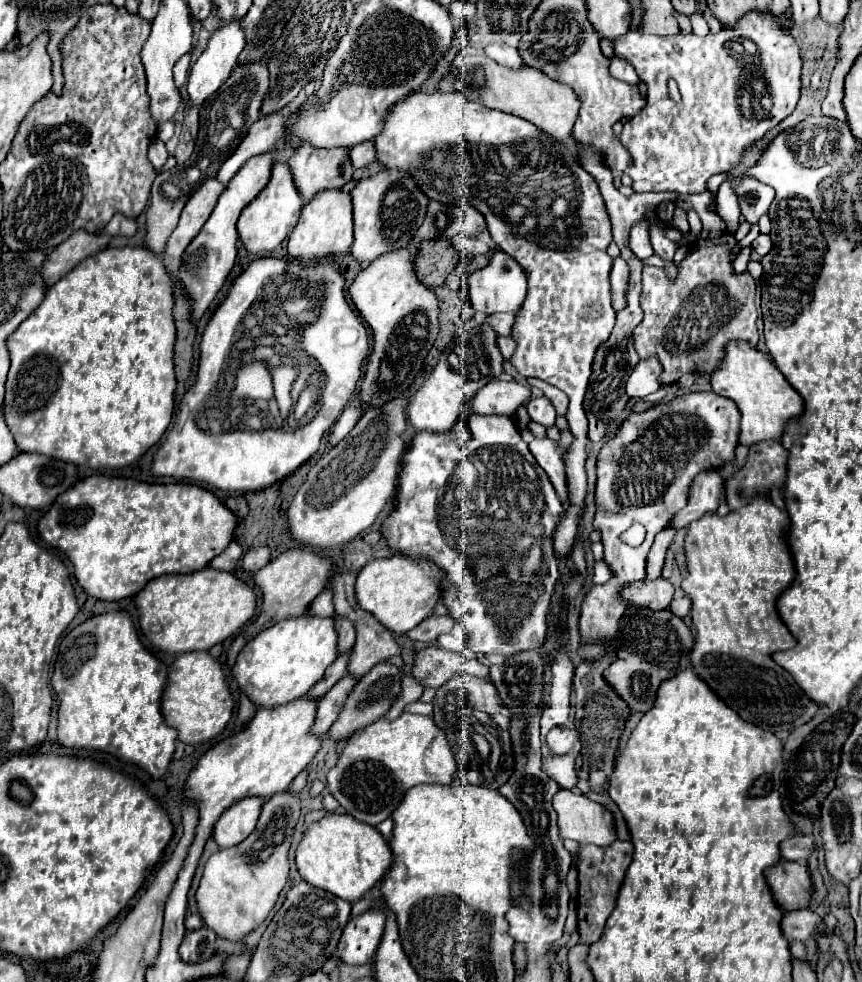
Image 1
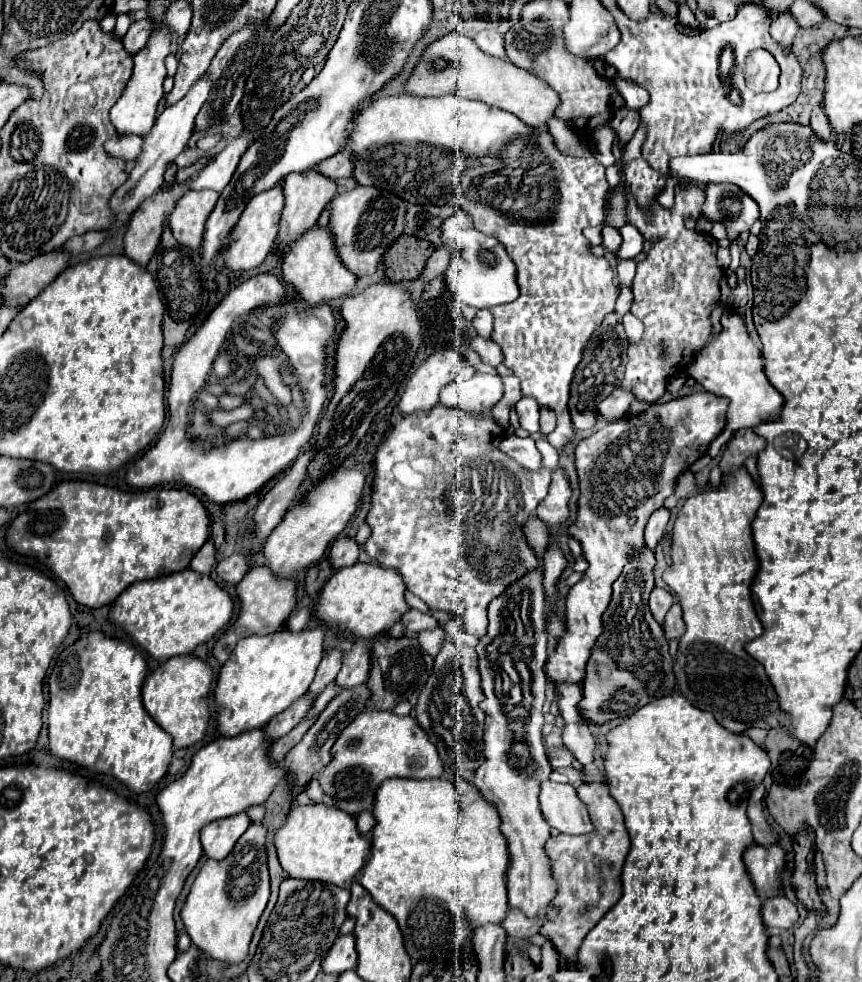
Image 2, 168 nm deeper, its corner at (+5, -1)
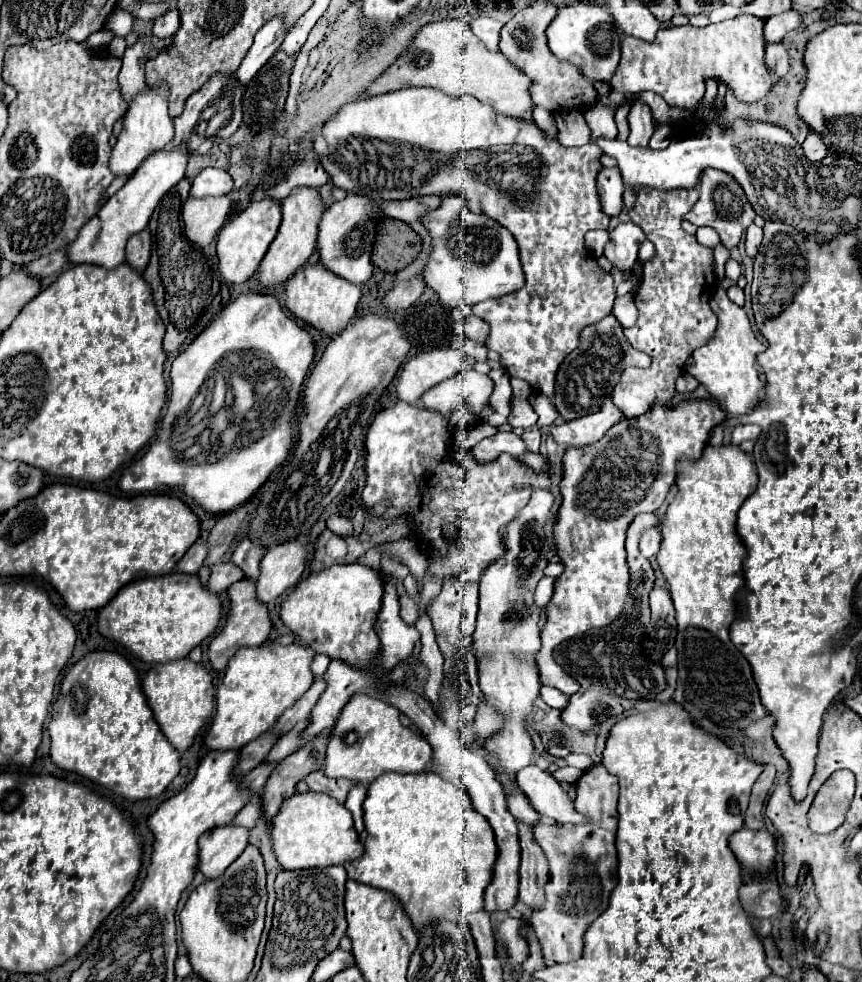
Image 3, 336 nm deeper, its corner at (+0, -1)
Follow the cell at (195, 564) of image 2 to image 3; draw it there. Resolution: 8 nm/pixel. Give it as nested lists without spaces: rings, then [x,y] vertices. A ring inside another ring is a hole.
[[[195,543],[187,553],[185,553],[185,557],[177,563],[177,571],[181,571],[181,573],[199,573],[199,569],[203,567],[203,563],[205,563],[205,559],[207,559],[207,545],[203,545],[203,543]]]

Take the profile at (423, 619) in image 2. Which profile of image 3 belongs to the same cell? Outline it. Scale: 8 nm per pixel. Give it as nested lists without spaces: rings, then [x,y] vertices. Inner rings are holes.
[[[403,595],[403,597],[399,599],[399,603],[401,603],[401,617],[403,617],[403,621],[409,623],[409,625],[415,625],[417,619],[419,619],[417,603],[415,603],[411,597],[407,597],[407,595]]]

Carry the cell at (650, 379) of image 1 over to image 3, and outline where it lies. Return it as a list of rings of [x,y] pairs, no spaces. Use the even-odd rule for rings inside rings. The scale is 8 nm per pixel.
[[[607,397],[597,413],[567,421],[563,425],[553,425],[551,435],[563,447],[581,447],[581,445],[585,447],[599,441],[621,419],[623,419],[623,413],[619,413],[611,397]]]

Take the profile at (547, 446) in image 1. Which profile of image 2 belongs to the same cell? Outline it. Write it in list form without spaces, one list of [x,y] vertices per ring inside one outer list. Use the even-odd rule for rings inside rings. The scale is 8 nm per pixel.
[[[506,435],[498,449],[502,453],[506,453],[508,457],[514,457],[522,467],[530,469],[530,471],[538,471],[542,467],[542,459],[540,453],[534,445],[532,437],[516,437],[516,435]]]

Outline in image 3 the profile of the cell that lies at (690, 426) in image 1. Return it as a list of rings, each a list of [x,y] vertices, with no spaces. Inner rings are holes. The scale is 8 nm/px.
[[[691,399],[683,401],[677,407],[665,407],[665,405],[653,405],[645,415],[621,419],[615,423],[603,439],[595,441],[595,445],[579,447],[579,449],[567,449],[563,457],[563,481],[561,481],[561,495],[563,505],[557,515],[555,523],[555,545],[557,555],[561,557],[561,563],[565,565],[563,575],[557,579],[553,599],[547,603],[547,623],[541,631],[541,651],[537,653],[537,667],[539,677],[543,685],[551,685],[567,695],[575,695],[579,691],[579,683],[569,673],[563,673],[559,665],[555,663],[553,655],[555,649],[579,633],[585,633],[591,627],[605,627],[611,621],[617,619],[621,613],[623,601],[627,597],[627,585],[629,585],[629,567],[625,561],[625,549],[623,549],[623,533],[627,531],[629,523],[637,513],[643,511],[655,511],[665,501],[671,485],[677,477],[677,463],[681,459],[697,461],[703,453],[703,449],[709,443],[711,431],[715,425],[725,421],[725,411],[719,409],[719,405],[711,399]]]

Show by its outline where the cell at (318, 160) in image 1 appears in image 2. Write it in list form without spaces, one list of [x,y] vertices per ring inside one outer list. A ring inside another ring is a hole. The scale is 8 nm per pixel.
[[[308,169],[308,173],[292,173],[290,177],[286,177],[282,181],[282,191],[284,191],[284,209],[282,209],[276,245],[286,247],[286,245],[298,241],[310,227],[316,225],[320,213],[328,207],[330,199],[336,195],[336,183],[326,181],[324,177],[318,177],[318,173],[314,173],[314,169]]]

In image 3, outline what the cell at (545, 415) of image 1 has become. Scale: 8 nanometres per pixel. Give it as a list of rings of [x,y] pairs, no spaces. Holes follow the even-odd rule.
[[[519,397],[511,399],[511,415],[509,415],[509,425],[511,427],[527,429],[527,427],[535,425],[537,419],[539,417],[537,417],[537,413],[533,411],[533,407],[527,399],[519,399]]]

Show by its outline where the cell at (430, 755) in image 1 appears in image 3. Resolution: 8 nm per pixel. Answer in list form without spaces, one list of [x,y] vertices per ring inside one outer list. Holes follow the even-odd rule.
[[[359,693],[345,705],[335,725],[327,747],[325,775],[331,779],[351,779],[355,785],[369,785],[385,771],[423,773],[431,755],[433,749],[425,737],[399,723],[399,709]]]

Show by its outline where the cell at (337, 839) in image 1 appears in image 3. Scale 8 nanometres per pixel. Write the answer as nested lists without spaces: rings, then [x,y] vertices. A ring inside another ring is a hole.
[[[295,793],[289,797],[279,813],[273,817],[273,851],[283,869],[307,869],[307,867],[333,867],[363,855],[363,843],[353,827],[351,813],[323,793]]]

